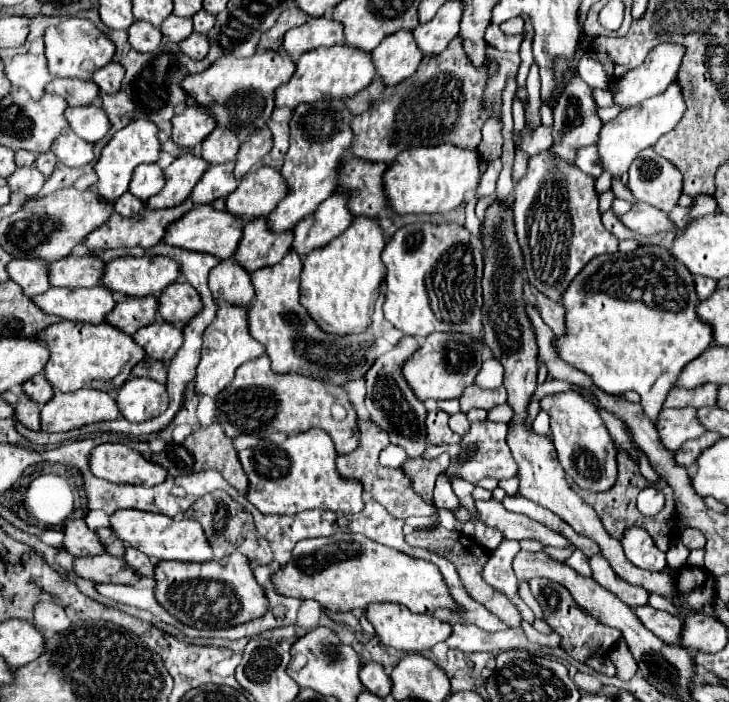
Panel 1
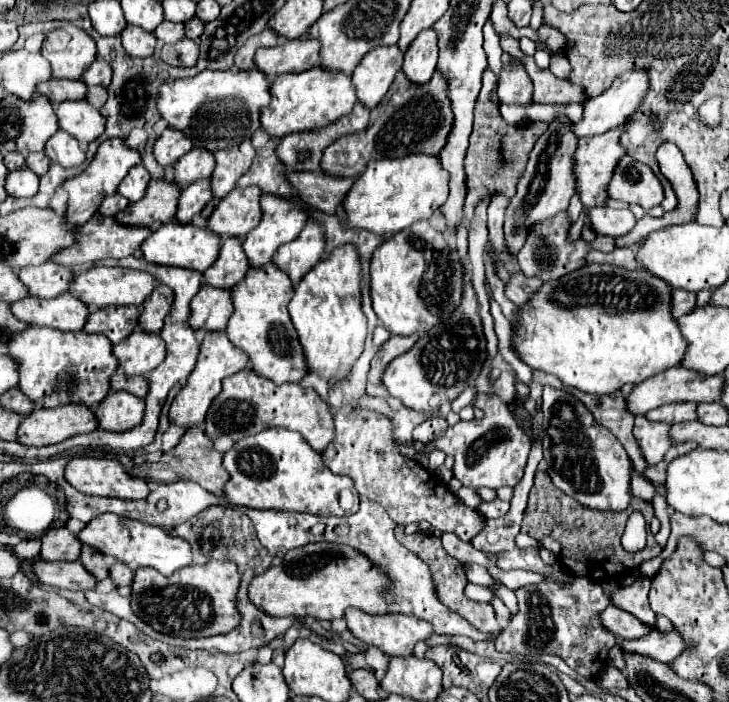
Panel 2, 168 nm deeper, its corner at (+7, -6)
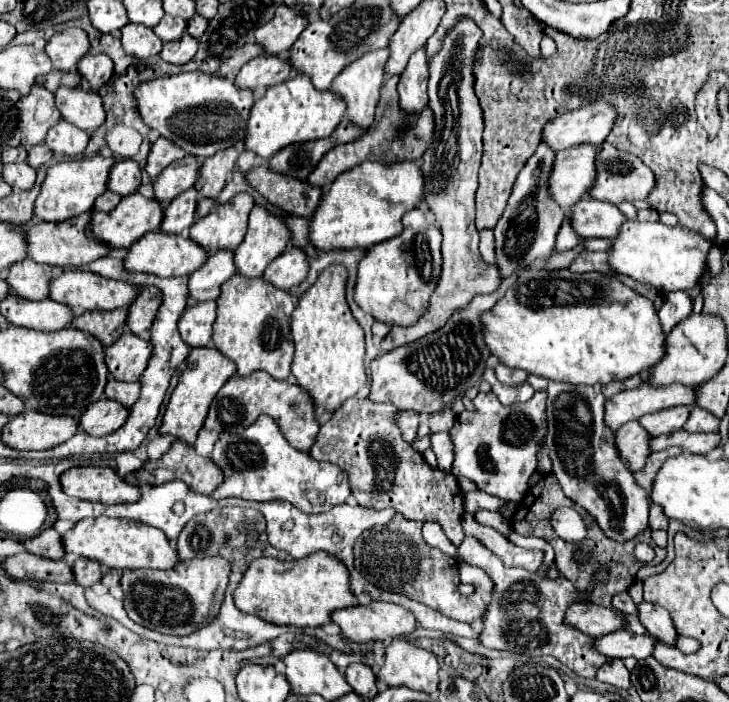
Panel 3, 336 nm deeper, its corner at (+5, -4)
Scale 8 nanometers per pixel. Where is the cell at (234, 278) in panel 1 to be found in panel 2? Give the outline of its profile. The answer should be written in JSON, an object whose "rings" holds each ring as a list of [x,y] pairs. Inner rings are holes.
{"rings":[[[204,285],[190,303],[190,327],[194,327],[194,331],[224,331],[226,319],[230,319],[230,311],[230,293]]]}

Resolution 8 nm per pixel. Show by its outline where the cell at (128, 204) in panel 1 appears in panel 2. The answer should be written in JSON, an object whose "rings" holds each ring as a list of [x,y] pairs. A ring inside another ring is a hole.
{"rings":[[[110,195],[110,197],[106,197],[102,203],[100,203],[100,213],[102,215],[106,215],[106,217],[114,217],[118,211],[124,211],[128,207],[128,199],[126,197],[122,197],[122,195]]]}

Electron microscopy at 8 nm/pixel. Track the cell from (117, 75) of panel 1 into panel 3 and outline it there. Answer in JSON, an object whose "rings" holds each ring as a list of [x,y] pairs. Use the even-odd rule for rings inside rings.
{"rings":[[[88,53],[78,63],[80,75],[92,83],[94,91],[98,91],[112,77],[112,67],[114,67],[112,59],[104,53],[100,53],[100,55]]]}

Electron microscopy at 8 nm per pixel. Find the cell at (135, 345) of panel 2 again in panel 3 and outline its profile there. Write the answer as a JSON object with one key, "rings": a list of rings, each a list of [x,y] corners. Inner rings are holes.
{"rings":[[[132,331],[124,333],[124,337],[120,337],[114,345],[106,347],[108,371],[118,381],[140,381],[150,357],[152,343]]]}

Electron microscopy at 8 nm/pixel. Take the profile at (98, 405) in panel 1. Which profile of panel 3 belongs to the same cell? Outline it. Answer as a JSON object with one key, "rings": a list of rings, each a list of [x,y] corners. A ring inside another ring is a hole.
{"rings":[[[28,411],[8,421],[2,433],[2,441],[20,451],[44,451],[68,441],[76,431],[78,421],[74,417]]]}

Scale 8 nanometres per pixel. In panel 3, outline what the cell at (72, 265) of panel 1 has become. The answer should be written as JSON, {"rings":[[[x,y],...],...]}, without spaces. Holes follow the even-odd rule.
{"rings":[[[24,259],[8,269],[6,281],[16,295],[26,297],[30,301],[40,301],[48,297],[52,267],[36,263],[32,259]]]}

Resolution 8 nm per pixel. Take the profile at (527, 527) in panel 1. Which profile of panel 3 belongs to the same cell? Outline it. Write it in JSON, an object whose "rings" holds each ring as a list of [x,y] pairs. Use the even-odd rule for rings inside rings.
{"rings":[[[352,397],[320,427],[310,455],[316,461],[330,461],[344,469],[350,477],[352,495],[360,505],[380,509],[390,505],[406,519],[422,523],[436,521],[446,537],[454,545],[460,545],[464,537],[460,521],[464,515],[464,493],[452,473],[428,467],[424,457],[412,451],[396,425],[396,413],[398,409],[394,405]]]}

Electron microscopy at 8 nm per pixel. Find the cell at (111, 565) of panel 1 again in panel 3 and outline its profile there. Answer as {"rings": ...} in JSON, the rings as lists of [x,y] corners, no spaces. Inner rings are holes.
{"rings":[[[20,553],[14,557],[8,557],[2,567],[8,575],[12,575],[18,581],[54,581],[54,583],[72,583],[72,567],[66,561],[52,561],[44,557],[36,557],[32,553]]]}

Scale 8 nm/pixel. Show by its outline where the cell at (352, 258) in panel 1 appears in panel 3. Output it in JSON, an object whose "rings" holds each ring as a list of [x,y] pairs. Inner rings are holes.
{"rings":[[[328,265],[316,283],[302,293],[292,313],[292,337],[296,345],[292,375],[314,397],[316,405],[322,405],[326,411],[336,411],[366,381],[362,363],[364,331],[346,303],[346,281],[348,269],[344,265]]]}

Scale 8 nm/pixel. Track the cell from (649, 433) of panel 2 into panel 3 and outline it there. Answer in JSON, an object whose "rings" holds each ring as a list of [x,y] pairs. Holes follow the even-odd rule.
{"rings":[[[628,421],[616,431],[616,447],[620,449],[620,455],[628,459],[628,467],[632,471],[638,471],[646,465],[652,453],[650,441],[652,435],[646,433],[646,429],[638,421]]]}

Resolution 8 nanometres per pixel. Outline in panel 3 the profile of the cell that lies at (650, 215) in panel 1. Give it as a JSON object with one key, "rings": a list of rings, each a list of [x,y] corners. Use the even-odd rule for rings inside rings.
{"rings":[[[584,197],[570,209],[572,225],[582,239],[592,237],[608,237],[614,239],[620,235],[622,225],[628,217],[612,203],[596,201],[592,197]]]}

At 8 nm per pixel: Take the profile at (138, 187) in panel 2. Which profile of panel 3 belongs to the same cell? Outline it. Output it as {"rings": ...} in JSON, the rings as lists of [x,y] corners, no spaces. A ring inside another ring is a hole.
{"rings":[[[124,159],[112,167],[112,175],[108,179],[108,189],[118,195],[130,195],[138,189],[142,181],[140,165],[134,159]]]}

